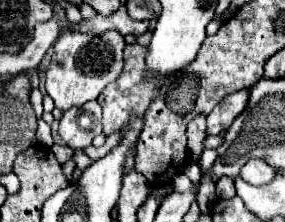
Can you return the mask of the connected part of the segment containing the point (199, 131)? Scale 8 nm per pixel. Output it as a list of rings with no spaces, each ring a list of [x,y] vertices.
[[[195,116],[187,124],[187,146],[197,158],[203,152],[203,140],[205,140],[205,116]]]

